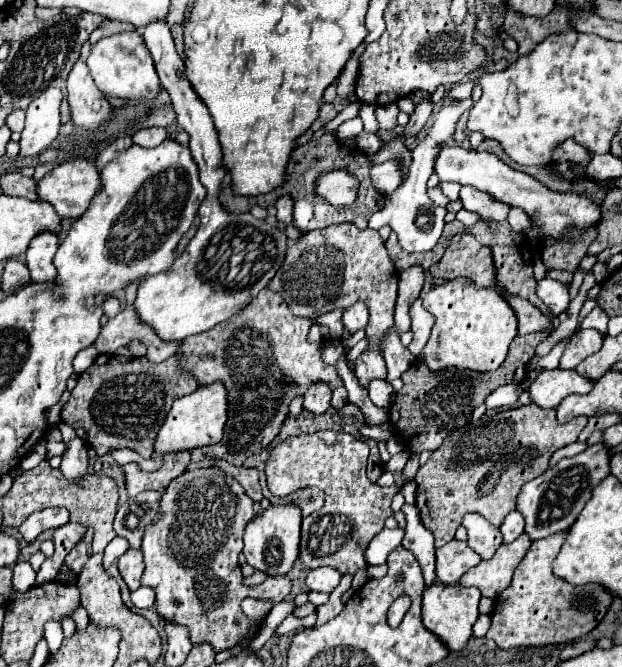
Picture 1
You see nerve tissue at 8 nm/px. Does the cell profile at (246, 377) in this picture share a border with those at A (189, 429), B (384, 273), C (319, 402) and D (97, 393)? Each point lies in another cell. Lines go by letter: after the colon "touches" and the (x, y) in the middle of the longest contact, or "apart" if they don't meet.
A: touches (225, 388)
B: touches (287, 304)
C: touches (316, 382)
D: touches (187, 369)

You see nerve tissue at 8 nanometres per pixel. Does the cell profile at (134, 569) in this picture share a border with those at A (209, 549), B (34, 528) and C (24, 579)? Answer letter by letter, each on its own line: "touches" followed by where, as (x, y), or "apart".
A: touches (144, 566)
B: apart
C: apart

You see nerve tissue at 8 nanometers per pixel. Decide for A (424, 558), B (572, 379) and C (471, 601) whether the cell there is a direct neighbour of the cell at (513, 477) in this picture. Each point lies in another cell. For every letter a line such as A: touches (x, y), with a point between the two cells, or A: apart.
A: touches (425, 526)
B: touches (542, 406)
C: apart

